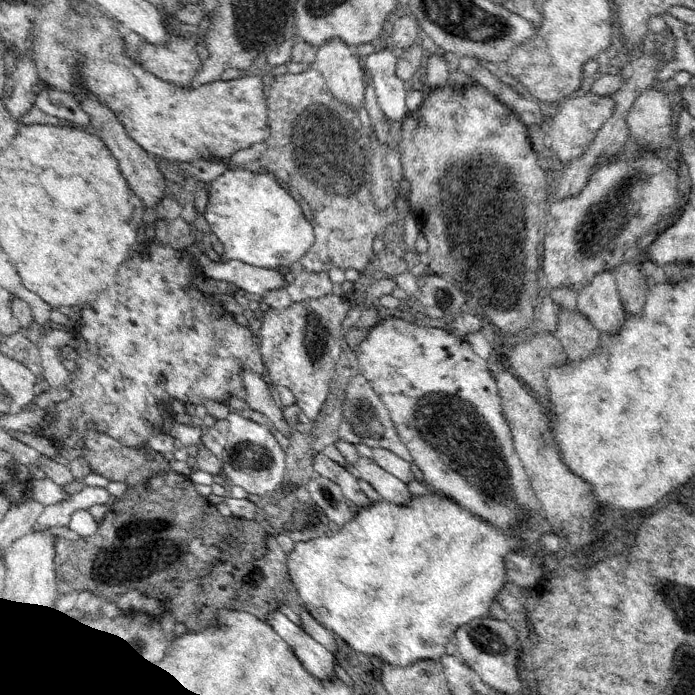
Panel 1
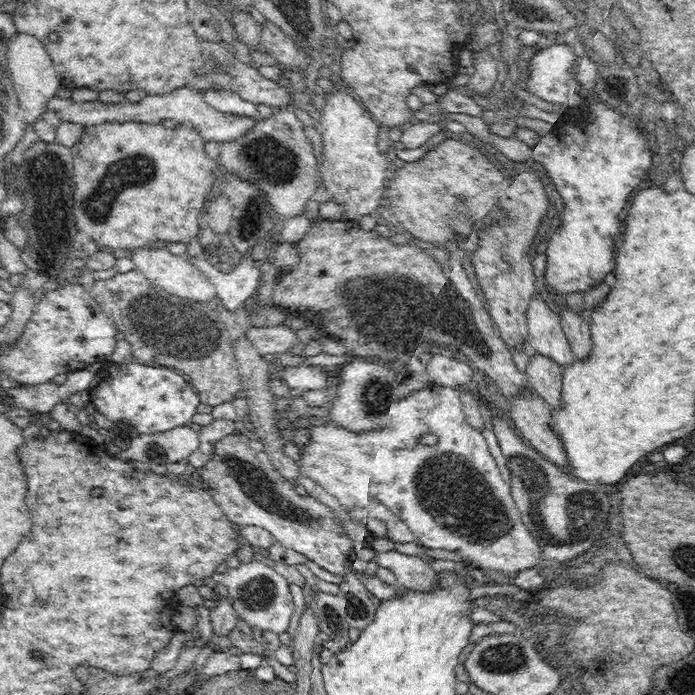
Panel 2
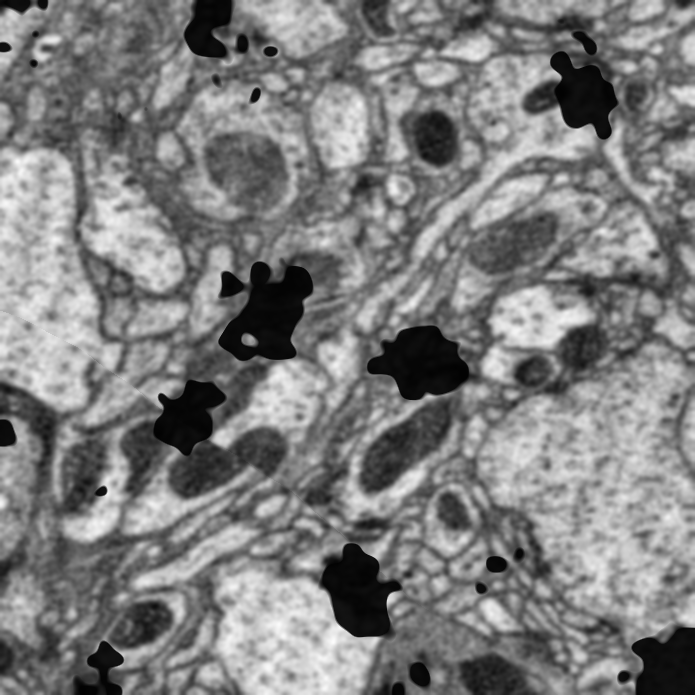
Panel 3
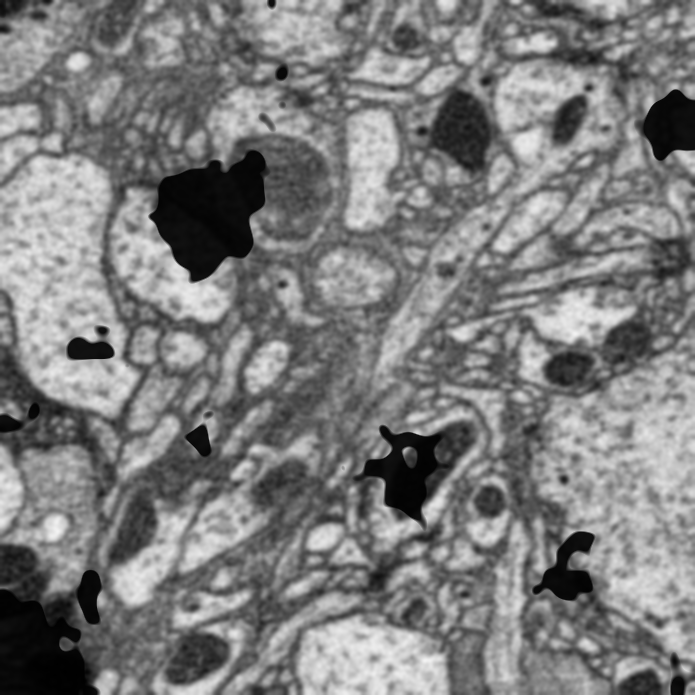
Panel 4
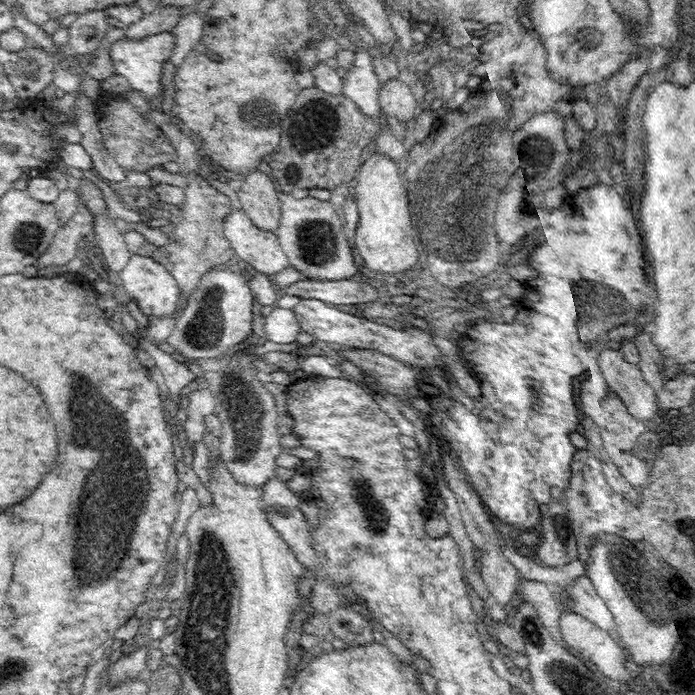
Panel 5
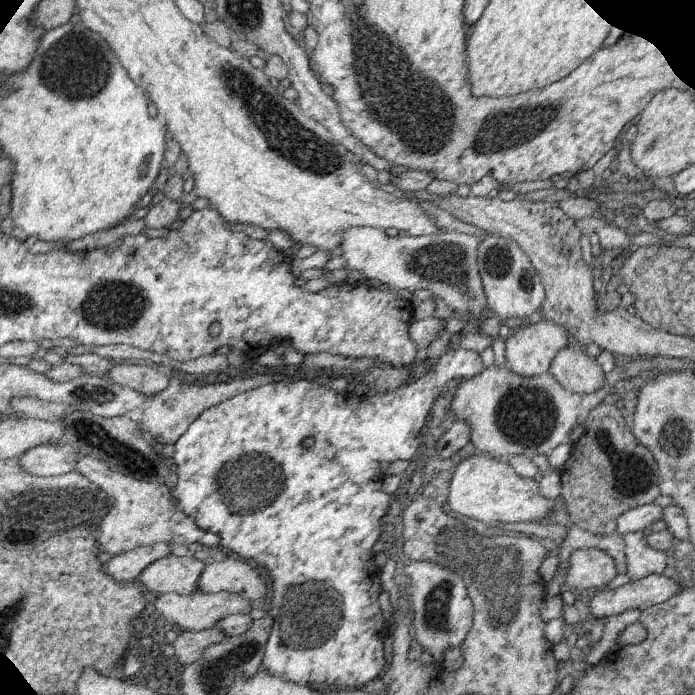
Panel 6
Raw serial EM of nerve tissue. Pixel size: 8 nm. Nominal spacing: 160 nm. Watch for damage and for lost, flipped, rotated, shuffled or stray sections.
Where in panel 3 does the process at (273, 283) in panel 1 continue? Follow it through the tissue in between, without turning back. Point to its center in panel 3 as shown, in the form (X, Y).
(530, 371)

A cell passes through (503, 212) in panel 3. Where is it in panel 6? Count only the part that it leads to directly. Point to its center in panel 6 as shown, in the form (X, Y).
(527, 350)

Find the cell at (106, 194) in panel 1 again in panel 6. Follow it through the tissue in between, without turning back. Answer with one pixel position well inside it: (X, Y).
(532, 29)

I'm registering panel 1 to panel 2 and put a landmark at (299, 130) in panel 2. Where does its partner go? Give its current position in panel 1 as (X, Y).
(505, 4)

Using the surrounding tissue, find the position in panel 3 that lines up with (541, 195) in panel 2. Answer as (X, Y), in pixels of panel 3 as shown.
(153, 171)

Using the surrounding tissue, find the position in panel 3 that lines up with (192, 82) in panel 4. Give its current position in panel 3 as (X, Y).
(169, 66)

